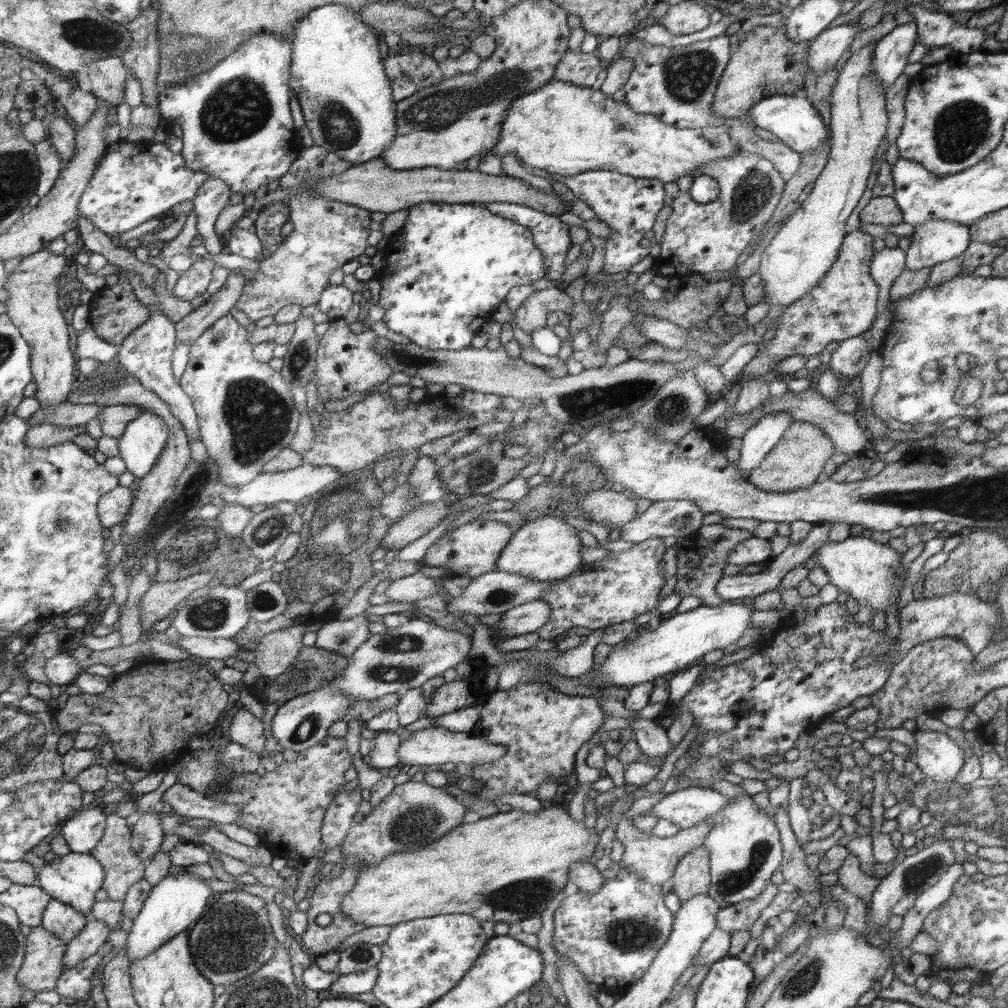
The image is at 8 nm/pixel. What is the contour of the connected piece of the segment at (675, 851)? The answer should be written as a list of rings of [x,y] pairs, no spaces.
[[[621,820],[616,828],[616,840],[622,843],[624,847],[624,855],[620,861],[620,866],[630,870],[632,874],[637,874],[639,878],[643,878],[645,882],[649,882],[656,886],[662,885],[670,880],[675,873],[675,866],[680,862],[680,859],[686,854],[700,848],[704,844],[704,840],[708,838],[712,830],[712,825],[708,820],[700,822],[700,824],[681,830],[676,836],[670,838],[660,838],[653,834],[645,834],[638,830],[631,820]]]

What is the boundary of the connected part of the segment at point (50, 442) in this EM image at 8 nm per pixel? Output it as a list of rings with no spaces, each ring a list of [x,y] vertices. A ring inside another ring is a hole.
[[[47,423],[31,426],[24,436],[26,445],[32,448],[56,446],[71,442],[74,437],[86,433],[85,426],[58,427]]]

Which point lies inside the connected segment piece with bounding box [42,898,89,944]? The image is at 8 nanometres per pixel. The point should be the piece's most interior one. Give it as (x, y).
(61, 919)

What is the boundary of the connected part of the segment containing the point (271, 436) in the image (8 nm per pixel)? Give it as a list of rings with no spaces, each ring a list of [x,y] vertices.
[[[229,314],[220,318],[202,337],[192,343],[189,362],[179,384],[190,396],[197,412],[200,440],[206,445],[209,457],[219,466],[220,486],[246,486],[263,472],[264,465],[291,446],[298,429],[301,412],[290,396],[281,372],[259,362],[253,356],[254,345],[248,342],[249,328],[240,325]]]

